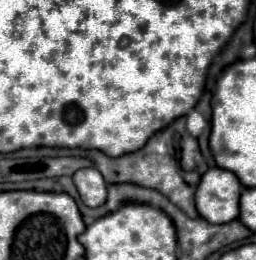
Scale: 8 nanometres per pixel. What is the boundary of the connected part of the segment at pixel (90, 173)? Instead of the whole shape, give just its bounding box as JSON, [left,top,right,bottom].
[73,168,107,208]

